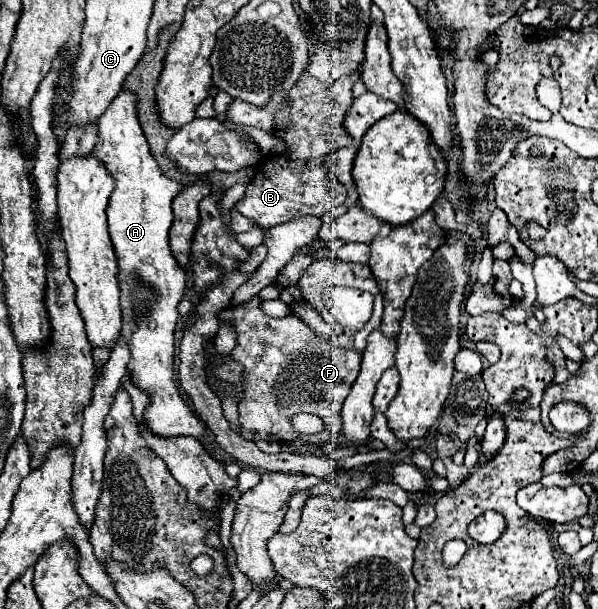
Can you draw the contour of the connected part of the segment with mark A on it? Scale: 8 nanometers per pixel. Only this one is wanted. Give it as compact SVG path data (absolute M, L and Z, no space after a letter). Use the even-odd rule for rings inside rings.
M121 90L117 94L117 98L111 102L109 110L101 116L99 122L99 138L95 144L95 156L99 160L103 160L107 164L107 170L111 172L111 176L115 178L115 190L109 198L109 206L107 206L107 218L109 218L109 234L119 258L119 280L121 280L121 310L123 310L123 328L121 334L129 338L129 350L131 350L131 362L127 364L127 370L133 378L133 382L145 390L151 398L153 404L147 406L143 420L149 426L149 430L153 434L161 434L161 436L203 436L207 430L207 424L195 416L191 412L191 408L187 406L187 402L181 396L179 384L175 382L175 372L173 372L173 350L175 350L175 342L173 342L173 334L175 334L175 326L179 320L179 312L177 312L177 304L183 298L183 290L185 290L185 272L183 268L177 264L175 256L171 254L169 248L169 228L173 222L173 212L171 212L171 202L173 198L181 192L183 186L179 186L179 182L171 182L167 178L167 174L163 176L163 170L159 170L159 164L155 162L153 154L149 152L149 144L143 136L143 130L139 126L137 120L137 112L135 112L135 94L131 94L129 90ZM131 274L135 274L141 282L147 282L149 286L155 286L159 290L159 302L151 308L149 316L139 320L139 322L131 322L131 302L129 302L129 290L131 290Z

